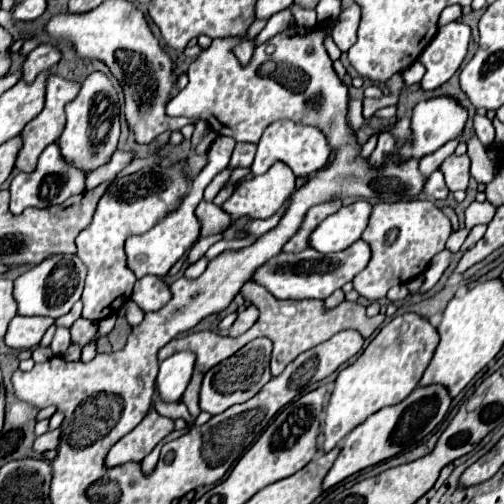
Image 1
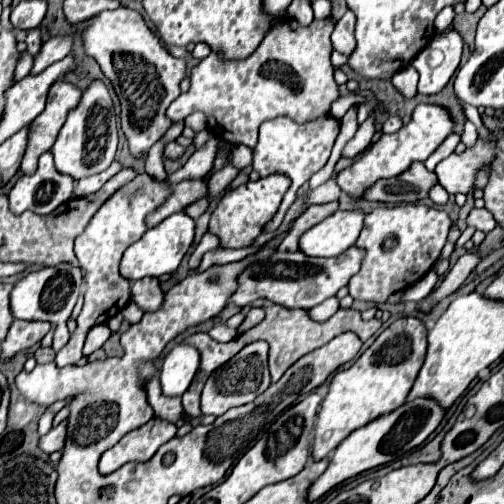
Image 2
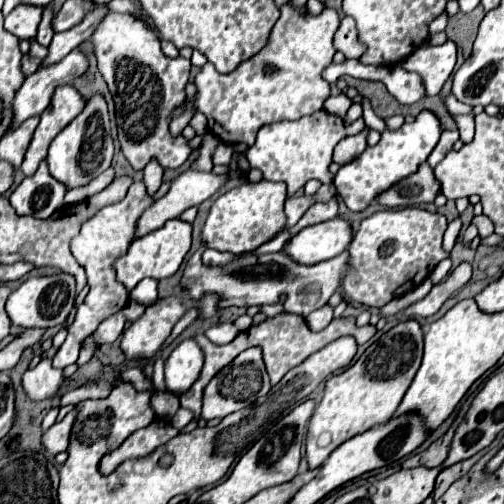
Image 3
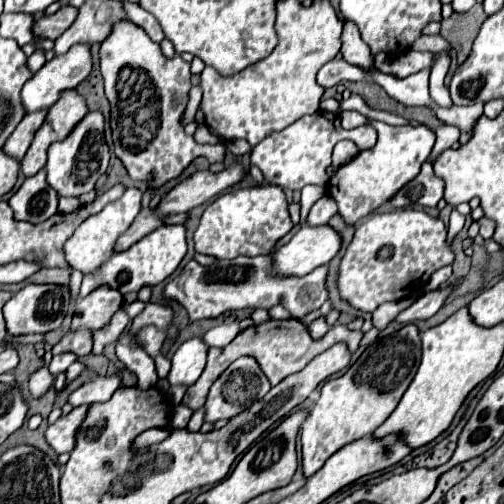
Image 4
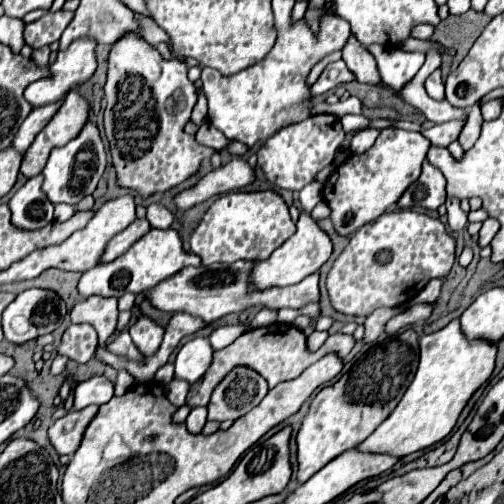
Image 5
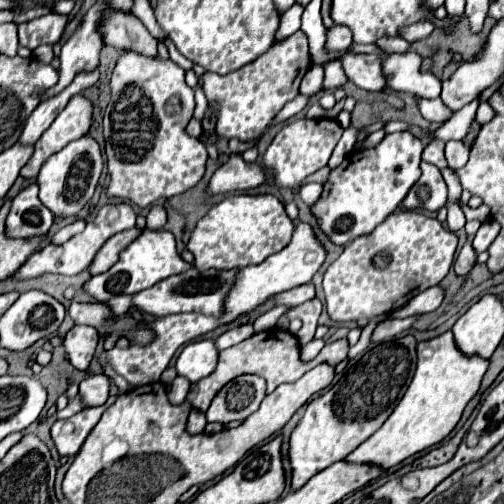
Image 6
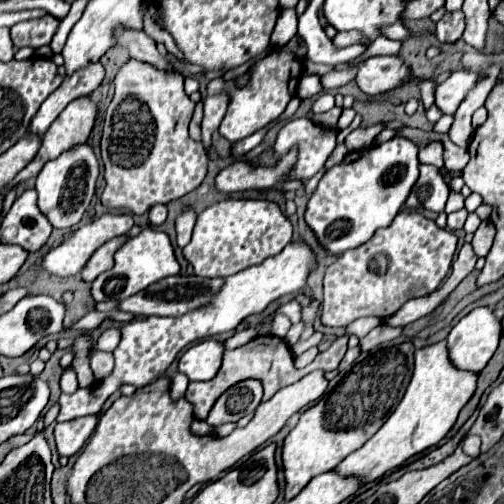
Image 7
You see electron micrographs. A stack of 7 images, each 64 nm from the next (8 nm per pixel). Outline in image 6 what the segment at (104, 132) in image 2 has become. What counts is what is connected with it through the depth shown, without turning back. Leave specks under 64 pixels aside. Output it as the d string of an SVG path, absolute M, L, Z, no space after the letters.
M82 136L76 142L70 142L60 152L52 154L46 164L42 166L38 174L40 184L40 200L46 208L52 208L54 214L62 214L66 218L78 216L80 210L90 202L94 188L98 184L98 178L104 168L104 156L100 150L100 144L90 136Z

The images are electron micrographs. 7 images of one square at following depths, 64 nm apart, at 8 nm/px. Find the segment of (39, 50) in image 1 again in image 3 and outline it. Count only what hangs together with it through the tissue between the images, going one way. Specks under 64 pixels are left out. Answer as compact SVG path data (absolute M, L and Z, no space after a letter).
M98 6L74 28L66 30L66 32L58 32L54 34L54 40L48 46L48 56L42 60L40 66L48 66L48 64L56 64L58 60L62 60L70 50L74 50L76 46L80 46L84 40L88 40L92 36L92 28L96 28L96 24L108 14L106 6Z

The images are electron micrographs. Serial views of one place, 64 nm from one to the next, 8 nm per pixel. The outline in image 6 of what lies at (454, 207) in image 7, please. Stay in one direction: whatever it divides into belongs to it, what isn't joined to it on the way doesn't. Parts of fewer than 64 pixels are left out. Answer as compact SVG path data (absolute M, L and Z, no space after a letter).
M482 204L475 209L470 208L468 205L463 205L462 210L465 214L467 221L479 220L481 222L484 222L490 217L490 209L485 204Z

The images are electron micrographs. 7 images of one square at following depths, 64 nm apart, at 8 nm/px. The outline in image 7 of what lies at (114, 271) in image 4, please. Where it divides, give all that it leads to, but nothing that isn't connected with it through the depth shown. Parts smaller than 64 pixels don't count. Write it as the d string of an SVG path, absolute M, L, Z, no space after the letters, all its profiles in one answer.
M146 226L138 236L130 238L114 256L116 264L112 270L100 274L94 282L92 282L92 296L96 302L102 300L124 300L140 290L146 290L150 284L166 278L166 276L174 276L180 274L180 264L174 256L174 246L170 242L170 236L162 230L154 230L150 226Z

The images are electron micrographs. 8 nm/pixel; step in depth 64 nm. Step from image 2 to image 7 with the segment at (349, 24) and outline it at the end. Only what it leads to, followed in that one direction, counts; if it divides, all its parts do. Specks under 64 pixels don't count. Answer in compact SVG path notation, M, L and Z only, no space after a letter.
M372 56L358 64L346 62L334 66L336 70L356 68L356 82L358 88L370 96L382 94L396 86L402 86L408 78L408 64L398 56Z

